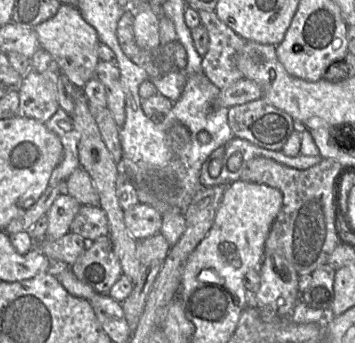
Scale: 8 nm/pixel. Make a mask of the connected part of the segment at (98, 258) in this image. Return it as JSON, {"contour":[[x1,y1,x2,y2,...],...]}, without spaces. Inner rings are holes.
{"contour":[[109,236,89,242,88,248,70,269,80,282,98,294,108,294,122,275,122,268]]}

